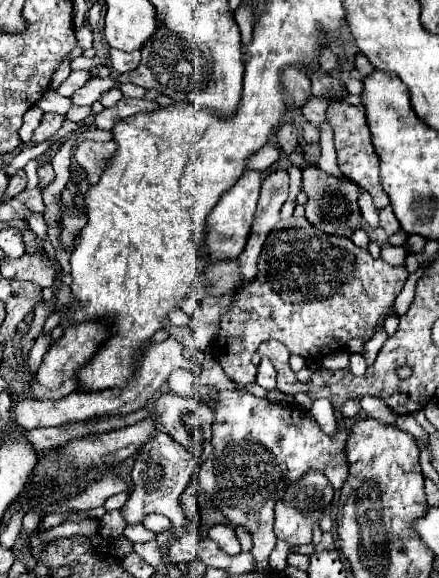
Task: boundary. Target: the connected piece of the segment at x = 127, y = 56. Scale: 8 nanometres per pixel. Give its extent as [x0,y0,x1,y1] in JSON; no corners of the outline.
[111,49,141,73]

